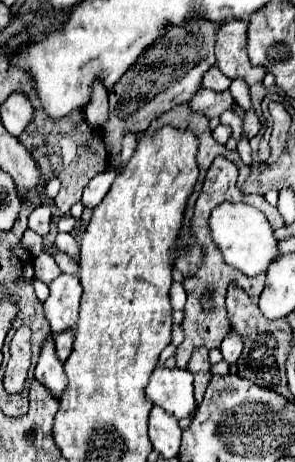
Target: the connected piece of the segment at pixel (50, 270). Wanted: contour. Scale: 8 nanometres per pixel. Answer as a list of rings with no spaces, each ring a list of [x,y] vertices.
[[[41,253],[39,257],[35,257],[35,277],[39,281],[43,281],[45,285],[49,285],[55,277],[61,275],[61,269],[57,267],[53,255],[49,253]]]

